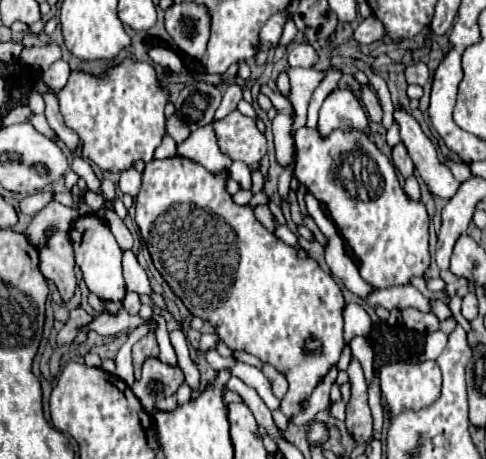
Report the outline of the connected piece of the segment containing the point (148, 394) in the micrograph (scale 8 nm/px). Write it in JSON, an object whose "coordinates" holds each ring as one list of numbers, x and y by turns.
{"coordinates":[[151,358,143,364,143,376,131,386,131,390,141,402,141,406,149,414,153,414,155,402,173,396,181,382,183,382,183,372,179,366,167,366,161,360]]}

